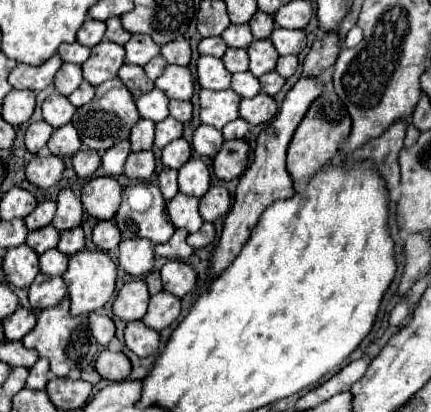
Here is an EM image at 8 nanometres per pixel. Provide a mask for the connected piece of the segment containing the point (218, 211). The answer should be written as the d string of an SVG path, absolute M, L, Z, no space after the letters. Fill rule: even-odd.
M211 186L207 194L199 200L199 214L205 222L223 218L231 206L231 196L223 186Z

